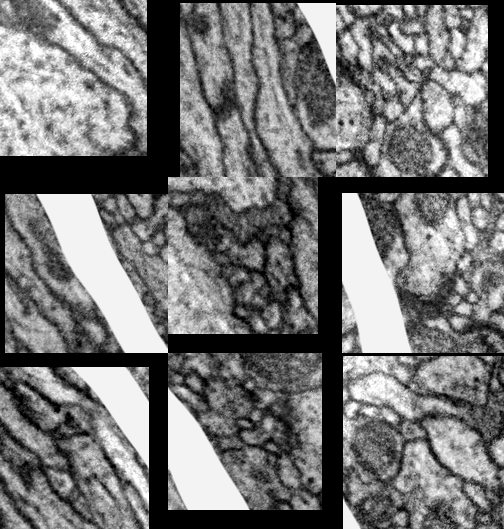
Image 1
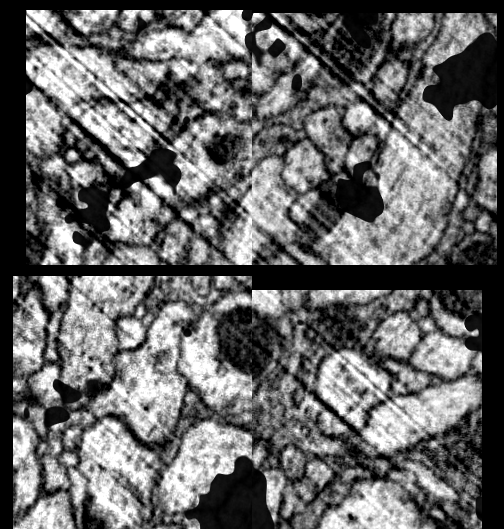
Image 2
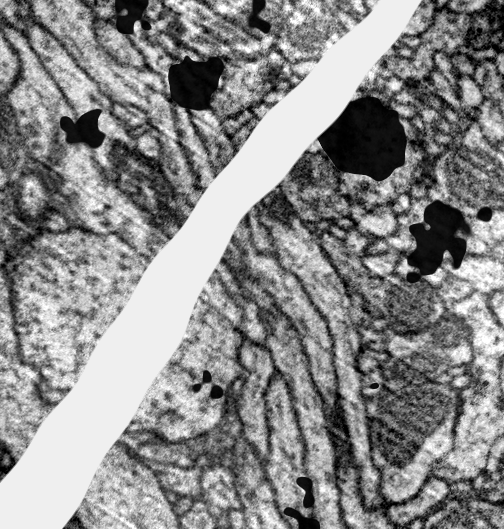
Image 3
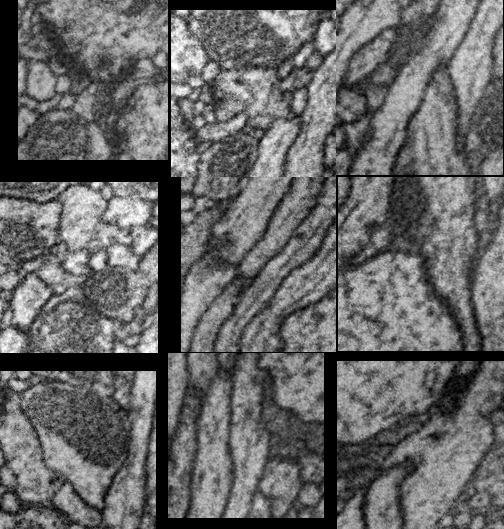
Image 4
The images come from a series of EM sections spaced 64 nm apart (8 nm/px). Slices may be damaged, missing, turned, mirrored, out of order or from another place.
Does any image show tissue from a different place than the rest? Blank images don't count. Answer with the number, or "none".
2

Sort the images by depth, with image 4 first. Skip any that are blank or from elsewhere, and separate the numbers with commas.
4, 3, 1

